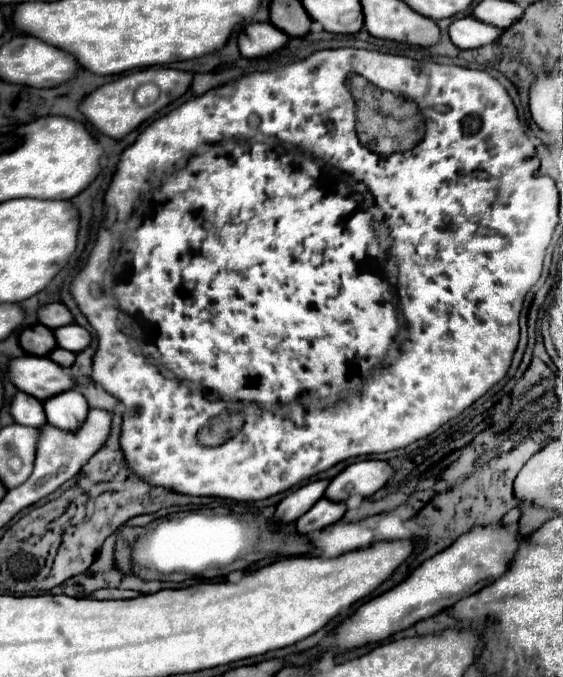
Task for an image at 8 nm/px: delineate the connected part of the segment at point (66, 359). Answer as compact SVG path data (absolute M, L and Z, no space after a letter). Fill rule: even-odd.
M56 348L56 352L52 352L50 358L56 360L56 364L60 364L60 366L70 368L70 366L74 364L74 360L76 360L76 354L74 354L74 352L68 352L68 350L64 350L64 348Z

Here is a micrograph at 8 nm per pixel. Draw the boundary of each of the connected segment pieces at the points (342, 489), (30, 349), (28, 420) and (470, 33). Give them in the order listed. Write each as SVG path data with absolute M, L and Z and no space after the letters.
M360 460L344 468L326 488L326 498L344 502L352 494L364 498L378 492L388 482L388 462L382 460Z
M36 324L20 334L20 346L32 356L48 356L58 344L50 328L46 328L44 324Z
M18 392L12 398L10 414L14 416L18 424L24 424L24 426L42 428L46 424L46 412L44 412L42 402L36 400L34 396L28 396L26 392Z
M466 16L460 20L454 20L450 24L450 38L458 48L480 48L486 44L496 42L502 36L502 28L496 28L492 24L484 24L476 20L474 16Z

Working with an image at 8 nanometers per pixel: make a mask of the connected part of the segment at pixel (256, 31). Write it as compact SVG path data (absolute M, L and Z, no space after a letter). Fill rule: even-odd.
M248 24L238 36L238 46L246 58L262 58L288 44L288 36L272 24Z

